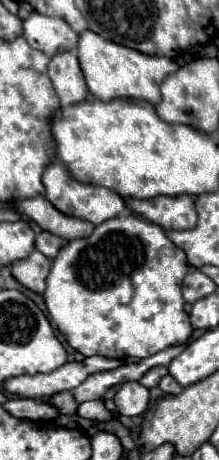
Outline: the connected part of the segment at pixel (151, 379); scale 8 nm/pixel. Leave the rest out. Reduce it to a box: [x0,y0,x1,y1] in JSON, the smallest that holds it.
[139,366,169,388]

